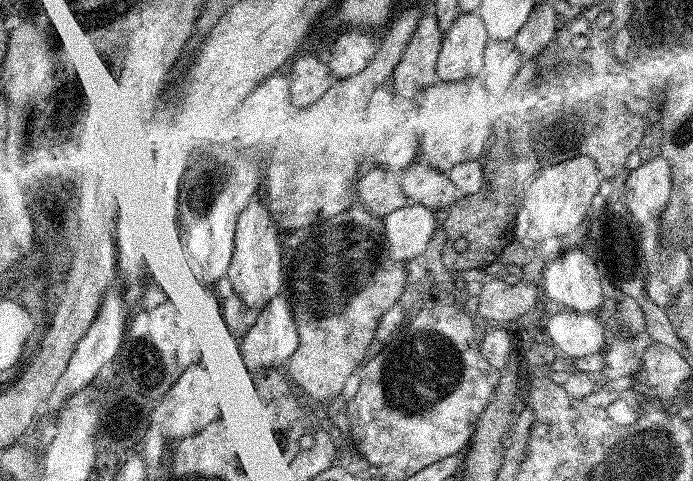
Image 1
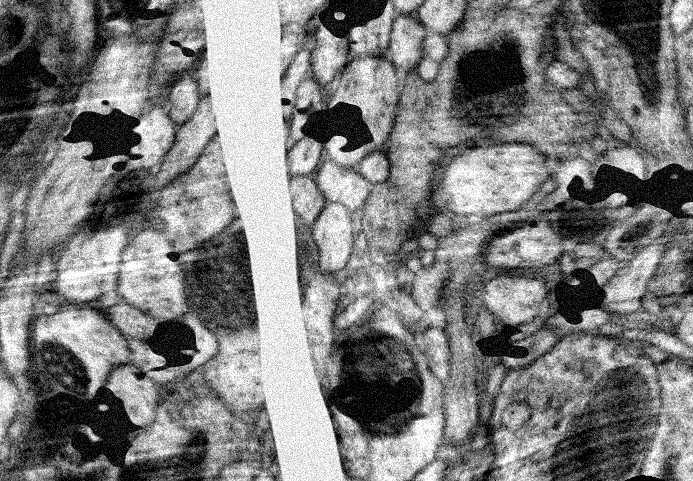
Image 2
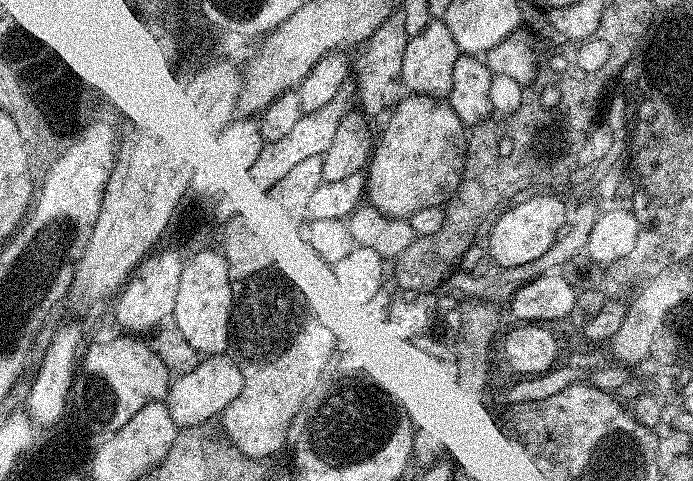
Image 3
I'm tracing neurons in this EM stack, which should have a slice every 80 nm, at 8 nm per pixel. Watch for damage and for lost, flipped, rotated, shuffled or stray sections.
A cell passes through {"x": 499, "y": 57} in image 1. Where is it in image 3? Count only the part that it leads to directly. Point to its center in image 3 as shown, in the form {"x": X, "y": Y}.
{"x": 473, "y": 97}

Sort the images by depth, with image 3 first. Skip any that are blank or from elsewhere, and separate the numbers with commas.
3, 2, 1

